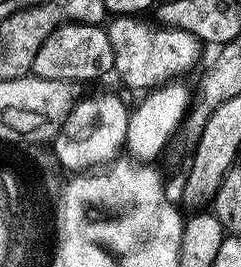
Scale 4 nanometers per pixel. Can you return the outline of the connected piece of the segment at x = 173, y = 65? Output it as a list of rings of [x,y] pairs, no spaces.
[[[117,16],[106,25],[106,30],[109,42],[113,46],[114,75],[119,75],[131,88],[154,90],[172,83],[176,78],[183,78],[183,75],[198,62],[201,42],[185,30],[159,26],[154,32],[153,29],[146,28],[143,22],[142,19],[133,16]]]

